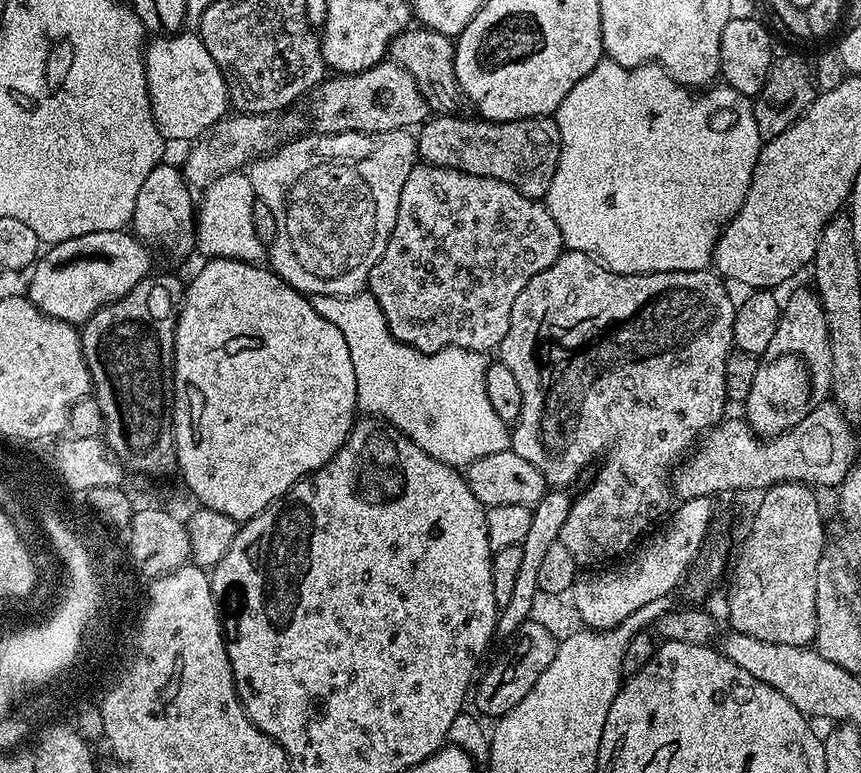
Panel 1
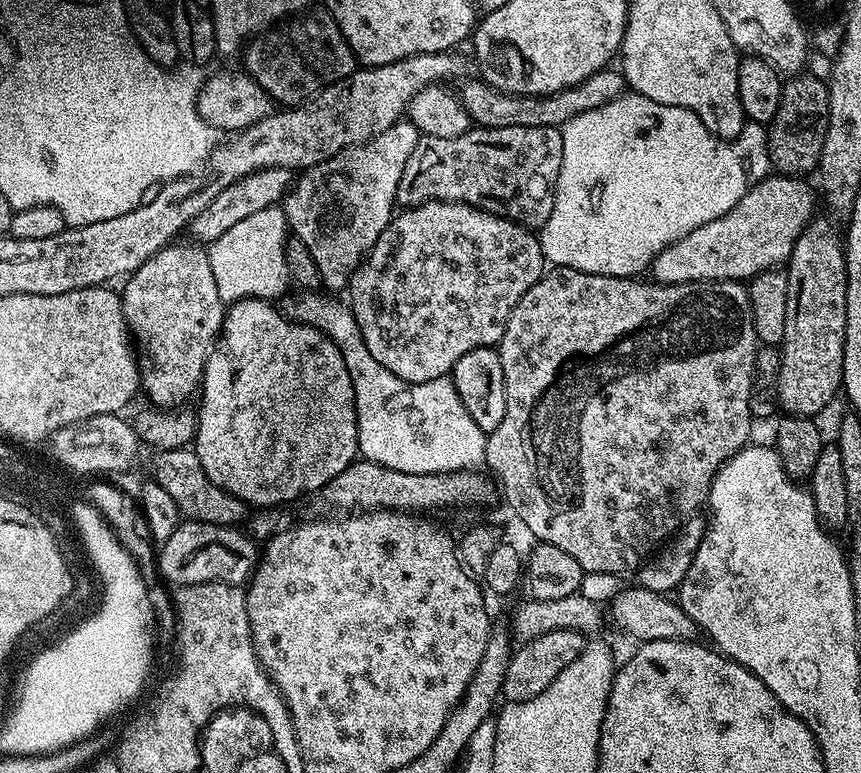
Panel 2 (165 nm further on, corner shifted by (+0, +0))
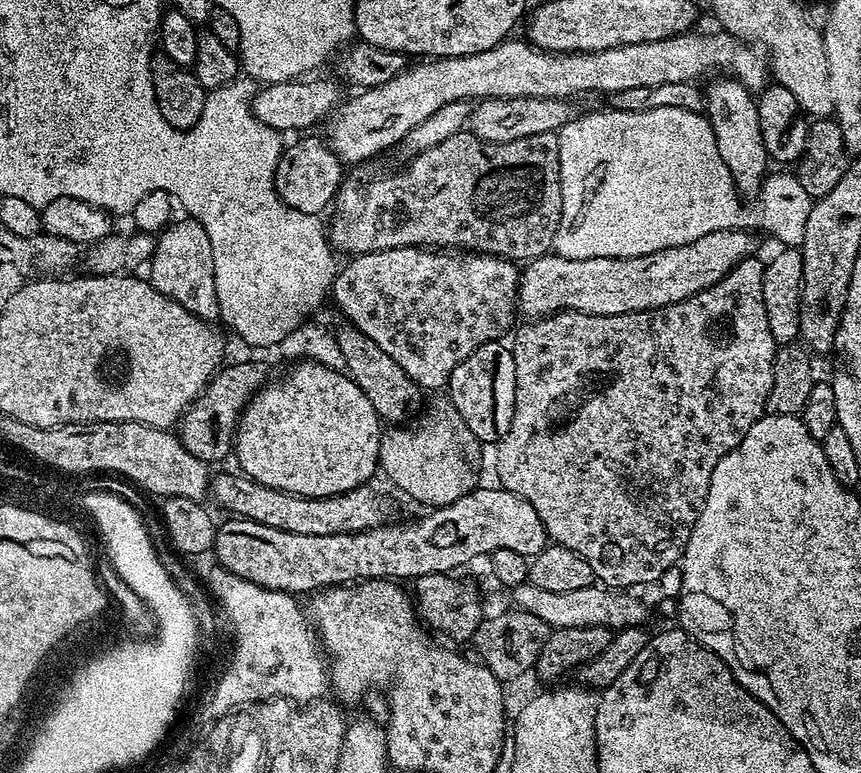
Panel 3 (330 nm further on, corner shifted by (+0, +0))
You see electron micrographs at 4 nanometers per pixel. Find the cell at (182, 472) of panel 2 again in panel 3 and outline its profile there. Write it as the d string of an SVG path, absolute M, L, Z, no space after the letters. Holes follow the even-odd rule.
M220 472L217 476L215 473L211 477L210 500L233 517L274 526L274 530L286 530L286 534L350 534L377 528L393 519L391 502L382 493L375 492L372 486L361 486L337 496L299 496L262 486L257 480L233 472Z

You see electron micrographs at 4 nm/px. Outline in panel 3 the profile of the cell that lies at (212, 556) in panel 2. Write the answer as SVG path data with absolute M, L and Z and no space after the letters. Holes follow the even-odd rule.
M477 486L468 492L458 502L450 502L441 508L425 511L425 516L412 520L409 524L389 522L361 532L350 534L326 534L325 536L311 536L310 534L286 534L286 530L274 530L274 526L262 526L253 520L228 518L216 529L216 543L214 545L214 559L217 564L226 566L230 574L238 574L238 578L246 578L263 588L279 590L279 592L315 593L317 590L333 586L348 586L353 582L366 580L386 580L395 578L404 582L407 576L417 578L422 575L447 574L479 556L491 557L494 550L514 550L514 554L533 557L548 547L548 531L538 518L538 510L526 502L518 494L499 486L483 488Z

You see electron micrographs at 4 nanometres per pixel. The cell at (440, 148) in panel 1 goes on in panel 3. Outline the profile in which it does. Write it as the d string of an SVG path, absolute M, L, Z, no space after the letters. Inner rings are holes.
M467 130L446 138L446 142L438 142L438 146L430 146L425 152L417 152L411 157L408 168L388 176L385 180L376 180L364 192L360 205L356 208L356 192L345 187L342 194L334 201L336 213L332 216L332 229L327 229L326 235L331 247L337 253L348 252L349 257L361 256L367 252L377 252L387 248L430 248L433 250L467 250L484 252L488 256L500 256L513 262L536 260L539 256L549 255L556 242L556 231L562 218L562 186L560 185L560 138L555 132L546 134L530 134L530 138L518 138L518 142L486 142Z

